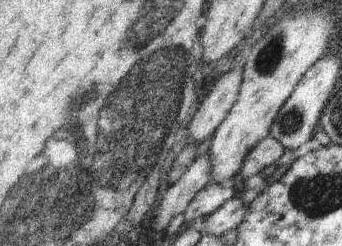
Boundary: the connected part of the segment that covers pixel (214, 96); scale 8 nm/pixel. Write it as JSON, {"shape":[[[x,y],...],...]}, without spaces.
{"shape":[[[244,68],[235,69],[224,74],[212,92],[204,99],[200,110],[194,115],[190,124],[190,145],[202,143],[213,137],[218,127],[227,119],[234,104],[237,103],[244,82]]]}

